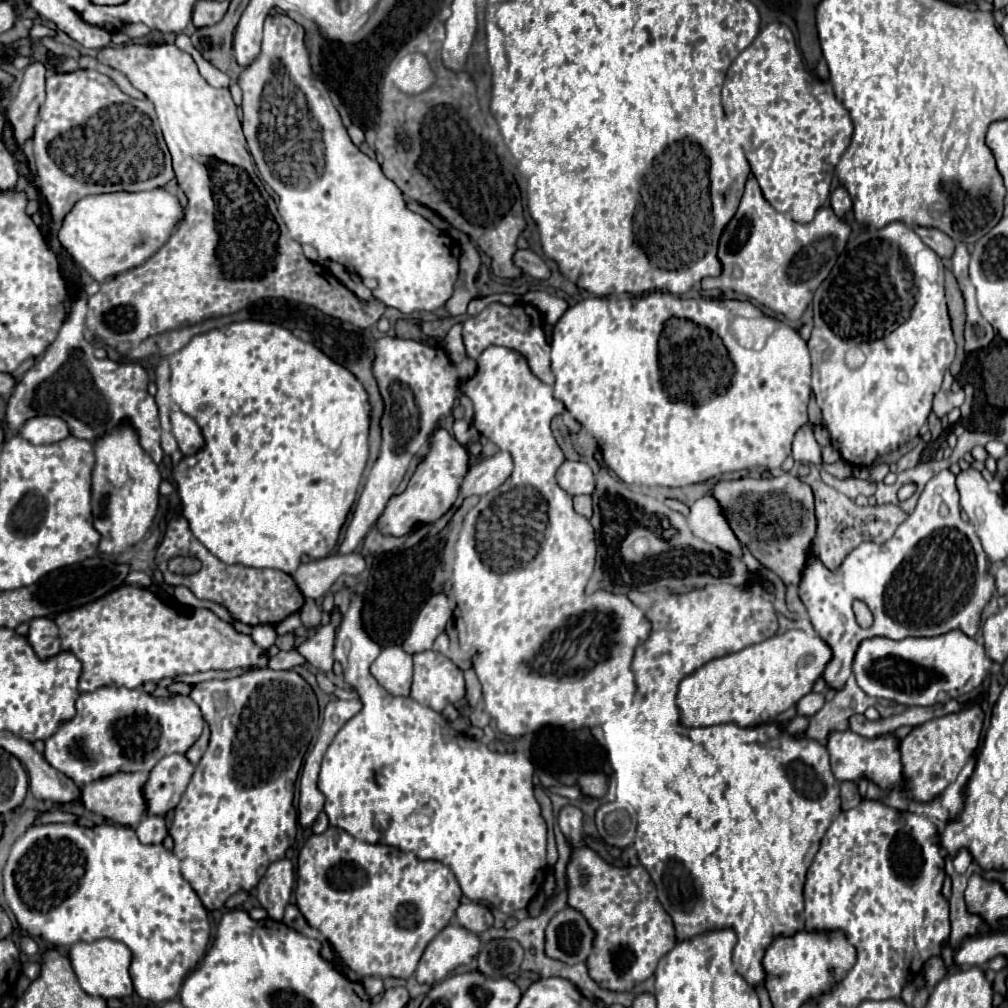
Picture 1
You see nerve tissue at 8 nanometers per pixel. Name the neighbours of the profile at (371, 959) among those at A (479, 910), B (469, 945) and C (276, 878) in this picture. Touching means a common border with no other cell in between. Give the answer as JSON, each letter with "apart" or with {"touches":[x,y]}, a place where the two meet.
{"A":{"touches":[455,910]},"B":{"touches":[428,944]},"C":{"touches":[294,881]}}

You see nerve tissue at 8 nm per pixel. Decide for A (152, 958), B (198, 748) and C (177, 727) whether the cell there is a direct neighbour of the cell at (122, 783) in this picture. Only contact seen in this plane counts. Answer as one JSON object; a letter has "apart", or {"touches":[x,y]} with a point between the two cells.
{"A":{"touches":[122,825]},"B":"apart","C":{"touches":[114,774]}}

